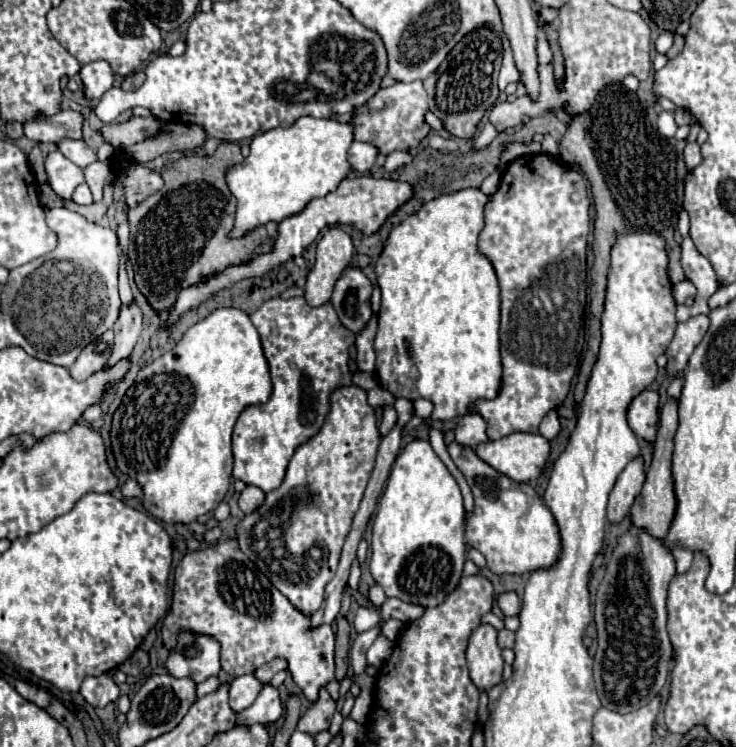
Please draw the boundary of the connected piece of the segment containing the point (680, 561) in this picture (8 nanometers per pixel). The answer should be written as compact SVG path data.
M676 547L676 549L672 551L672 555L674 555L674 561L676 561L676 571L678 571L680 575L686 573L688 567L692 565L692 553L686 551L686 549L682 549L682 547Z

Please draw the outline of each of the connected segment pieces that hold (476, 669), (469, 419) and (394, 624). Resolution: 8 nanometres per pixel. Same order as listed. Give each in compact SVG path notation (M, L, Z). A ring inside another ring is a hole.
M480 625L470 637L466 659L470 677L478 689L490 689L502 681L504 659L500 655L502 649L498 647L496 635L498 631L492 625Z
M466 413L462 417L458 417L458 423L456 423L456 441L466 445L466 447L476 447L478 443L484 443L488 441L488 435L486 435L486 419L478 413Z
M390 619L382 625L382 635L388 637L390 641L396 643L396 639L400 639L400 635L404 633L404 623L398 621L398 619Z

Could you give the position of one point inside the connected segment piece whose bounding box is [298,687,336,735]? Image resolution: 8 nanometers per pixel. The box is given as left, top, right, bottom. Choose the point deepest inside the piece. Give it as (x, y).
(318, 716)

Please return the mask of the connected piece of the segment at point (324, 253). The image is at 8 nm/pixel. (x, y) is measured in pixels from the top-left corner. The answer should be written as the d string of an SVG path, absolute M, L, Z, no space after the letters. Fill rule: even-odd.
M330 227L322 235L316 249L316 263L308 273L304 295L304 299L312 307L320 307L330 301L332 289L342 271L348 267L352 253L354 253L352 239L340 227Z

